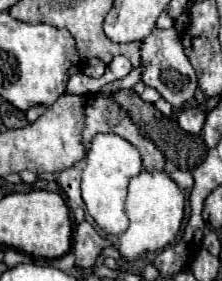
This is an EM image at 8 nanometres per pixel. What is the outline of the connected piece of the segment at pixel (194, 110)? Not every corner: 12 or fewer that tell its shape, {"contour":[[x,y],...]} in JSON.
{"contour":[[197,106],[179,112],[179,126],[187,134],[199,134],[205,114]]}

